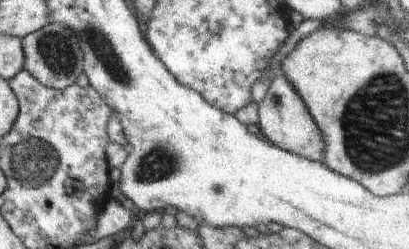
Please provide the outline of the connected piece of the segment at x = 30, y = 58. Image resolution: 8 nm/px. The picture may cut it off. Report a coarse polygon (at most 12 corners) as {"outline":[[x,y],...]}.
{"outline":[[54,22],[21,38],[26,71],[62,91],[83,72],[79,37]]}

